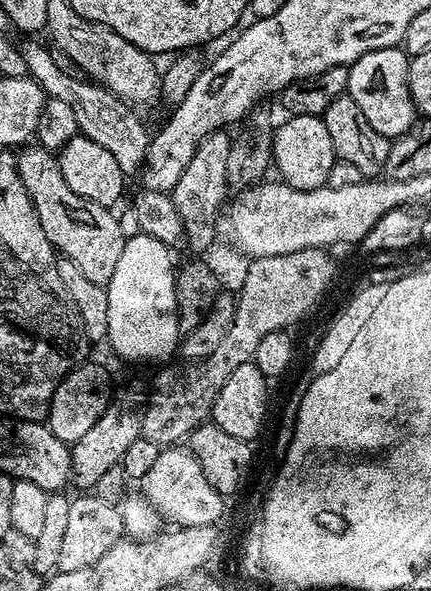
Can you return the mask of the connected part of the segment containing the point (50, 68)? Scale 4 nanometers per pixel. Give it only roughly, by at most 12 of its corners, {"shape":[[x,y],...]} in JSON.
{"shape":[[35,41],[20,48],[48,98],[127,177],[151,138],[134,110],[100,84],[64,73]]}

